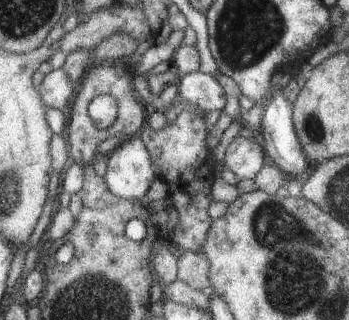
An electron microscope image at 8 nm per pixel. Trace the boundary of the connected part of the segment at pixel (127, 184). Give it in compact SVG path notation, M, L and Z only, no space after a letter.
M140 136L124 140L114 152L109 153L109 157L103 179L109 190L125 200L146 201L145 195L157 174Z

